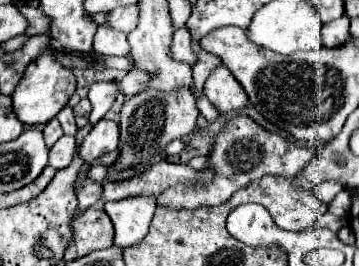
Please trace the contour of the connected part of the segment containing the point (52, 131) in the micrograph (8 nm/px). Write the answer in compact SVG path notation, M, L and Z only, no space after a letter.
M53 118L51 122L47 122L45 128L43 128L43 134L45 134L45 142L47 142L47 146L51 148L51 146L63 136L63 130L61 130L61 126L59 126L59 120Z

